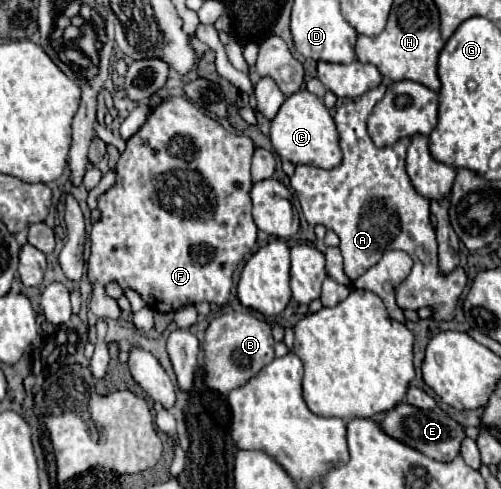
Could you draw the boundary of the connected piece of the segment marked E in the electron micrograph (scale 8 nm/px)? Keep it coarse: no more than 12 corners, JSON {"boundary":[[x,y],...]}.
{"boundary":[[396,405],[388,435],[436,461],[458,457],[466,431],[440,409]]}

